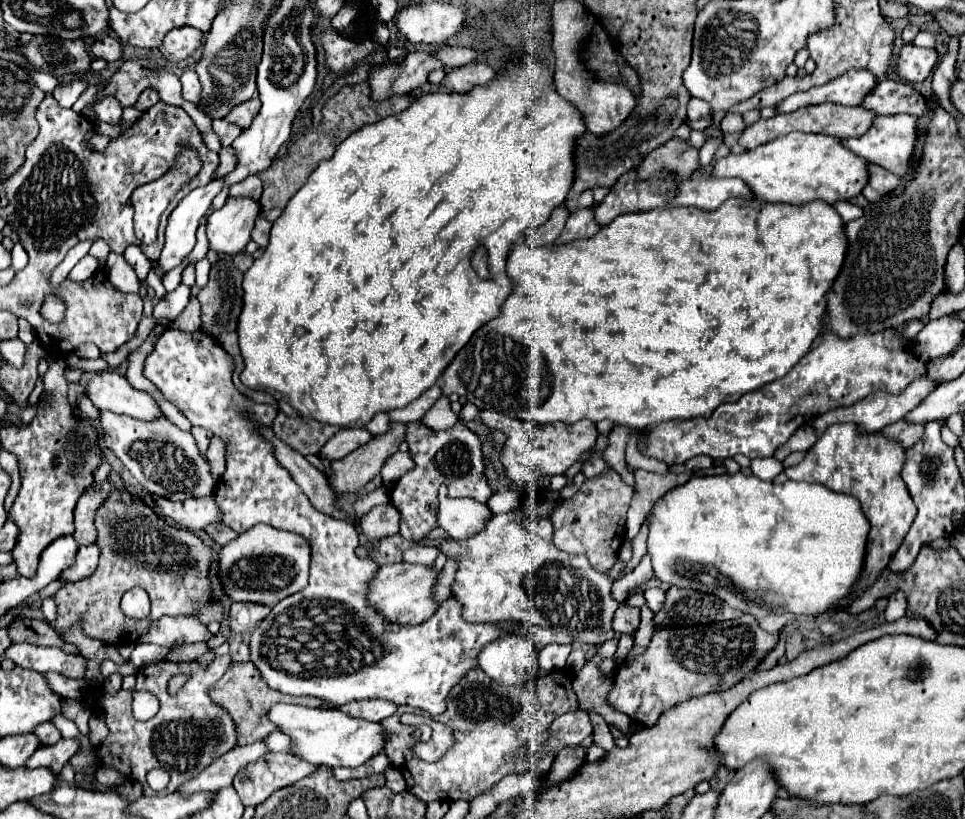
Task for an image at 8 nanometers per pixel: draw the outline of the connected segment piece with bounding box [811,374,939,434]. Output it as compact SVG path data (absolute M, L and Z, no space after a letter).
M917 376L917 380L913 380L909 384L909 388L905 388L905 392L893 396L889 392L875 392L873 396L865 396L865 400L859 400L857 404L851 404L849 408L835 408L835 410L829 410L821 416L817 416L811 424L813 428L817 430L817 434L821 434L829 424L835 424L835 422L855 422L861 430L865 432L877 432L901 418L905 418L905 414L909 414L913 408L917 408L917 404L921 404L921 400L925 400L925 396L929 392L933 392L933 388L937 388L939 384L935 380L929 380L929 376Z

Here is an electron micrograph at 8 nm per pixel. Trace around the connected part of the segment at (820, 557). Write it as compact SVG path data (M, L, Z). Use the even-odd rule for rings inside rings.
M741 472L733 474L733 476L731 474L693 476L683 486L675 486L663 498L659 498L655 502L651 514L653 514L653 520L651 520L651 526L649 526L647 550L651 552L651 562L653 562L655 576L661 582L671 584L671 586L715 594L721 600L725 600L731 608L739 608L741 612L751 614L757 620L763 620L769 614L785 614L785 612L791 612L793 616L813 616L813 618L817 618L817 616L827 614L831 608L835 608L837 602L841 602L851 592L855 582L861 578L863 564L865 564L865 544L867 544L867 538L869 538L869 528L871 528L867 516L861 512L861 504L857 504L857 498L853 498L849 494L833 492L833 490L825 488L823 484L791 482L791 480L787 480L783 484L765 482L765 480L759 480L755 476L745 476Z

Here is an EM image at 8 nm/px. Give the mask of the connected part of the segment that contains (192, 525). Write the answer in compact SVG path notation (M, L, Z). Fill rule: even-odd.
M215 496L189 498L185 502L157 498L157 506L163 510L165 516L169 516L187 530L205 530L205 526L221 522L221 510L217 508Z

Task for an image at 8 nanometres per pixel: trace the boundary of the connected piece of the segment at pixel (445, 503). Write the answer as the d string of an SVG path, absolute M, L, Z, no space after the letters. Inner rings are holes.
M441 496L439 506L439 526L455 540L465 540L475 536L485 528L493 512L487 504L469 498L447 498Z

